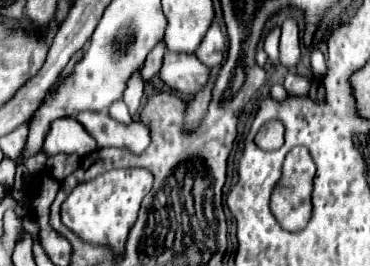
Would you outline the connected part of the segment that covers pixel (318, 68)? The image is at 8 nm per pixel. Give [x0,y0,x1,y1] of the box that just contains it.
[310,49,326,81]

